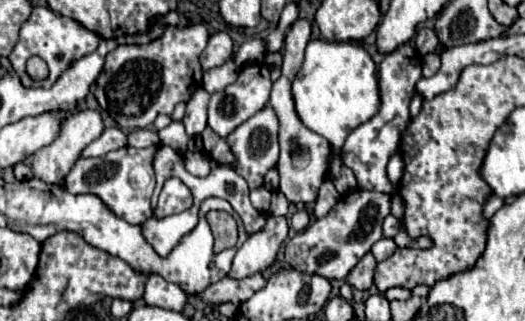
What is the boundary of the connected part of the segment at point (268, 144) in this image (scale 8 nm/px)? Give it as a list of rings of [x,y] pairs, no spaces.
[[[267,104],[263,110],[259,110],[255,116],[251,116],[249,120],[245,120],[241,126],[237,126],[225,140],[231,148],[231,154],[235,156],[233,160],[233,170],[243,176],[249,184],[251,190],[261,188],[263,186],[263,176],[267,174],[269,168],[273,168],[277,164],[279,158],[279,146],[277,146],[277,116],[273,112],[273,108]]]

